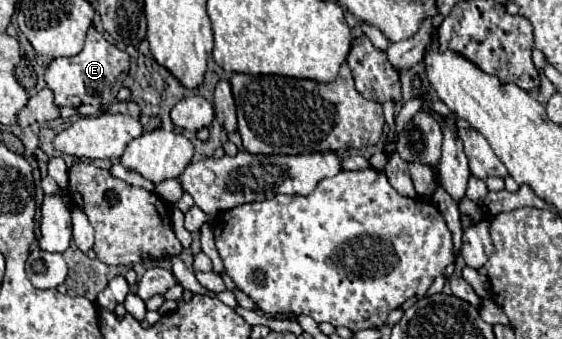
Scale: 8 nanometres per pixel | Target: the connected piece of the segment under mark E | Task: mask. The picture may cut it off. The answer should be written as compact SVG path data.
M94 25L88 29L86 45L78 55L72 57L58 57L50 61L46 69L46 85L54 91L54 101L58 107L80 107L80 105L96 105L106 107L112 101L116 101L116 93L126 79L130 69L130 55L112 43L104 39L102 33L94 29Z

